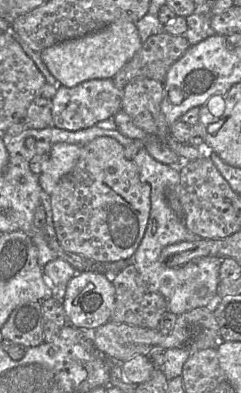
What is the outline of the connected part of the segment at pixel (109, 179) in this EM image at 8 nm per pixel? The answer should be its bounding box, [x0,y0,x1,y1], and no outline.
[49,137,151,263]

